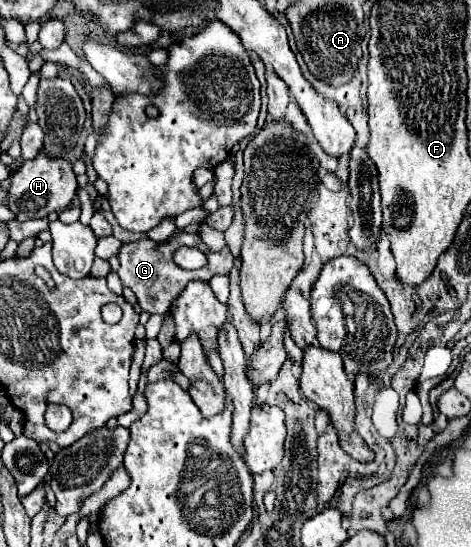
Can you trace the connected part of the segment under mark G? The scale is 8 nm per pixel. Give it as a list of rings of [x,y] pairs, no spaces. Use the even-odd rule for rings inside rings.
[[[177,232],[165,242],[153,242],[153,240],[145,238],[145,240],[123,244],[117,258],[119,258],[119,264],[121,264],[119,266],[119,278],[121,278],[123,286],[131,288],[137,294],[139,306],[147,314],[165,314],[169,310],[171,302],[175,300],[175,292],[181,292],[189,280],[207,282],[215,274],[229,274],[231,268],[233,268],[233,260],[235,260],[227,246],[221,252],[213,252],[203,244],[199,234],[187,234],[187,232]],[[179,246],[191,246],[191,248],[199,248],[201,252],[205,252],[207,258],[209,258],[207,266],[203,266],[201,270],[183,270],[183,268],[179,268],[173,262],[173,252]]]

